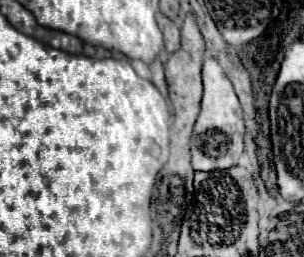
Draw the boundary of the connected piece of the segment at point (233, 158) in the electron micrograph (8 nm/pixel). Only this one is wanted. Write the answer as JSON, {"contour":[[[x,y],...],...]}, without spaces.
{"contour":[[[204,59],[202,65],[202,111],[194,125],[192,137],[192,169],[194,171],[222,171],[238,163],[238,157],[244,151],[244,121],[240,101],[232,89],[230,79],[224,75],[216,59]]]}

